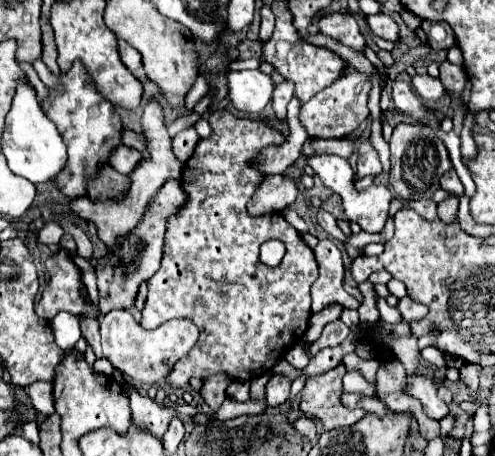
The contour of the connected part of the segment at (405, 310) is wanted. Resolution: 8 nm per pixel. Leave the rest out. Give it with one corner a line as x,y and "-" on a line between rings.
402,297
402,299
396,303
396,309
400,311
400,315
402,315
402,319
404,319
404,321
422,319
422,317
428,313
428,307
426,307
426,305
414,303
414,301
412,301
412,299
408,299
408,297

